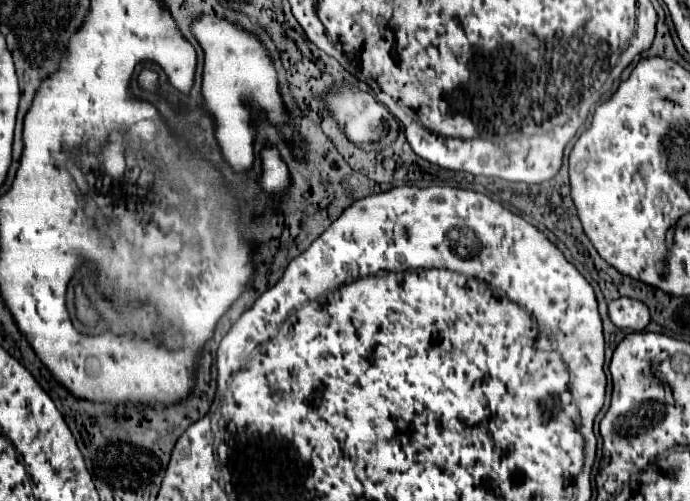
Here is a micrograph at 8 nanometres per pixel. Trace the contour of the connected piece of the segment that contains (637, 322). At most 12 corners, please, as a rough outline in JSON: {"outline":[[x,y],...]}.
{"outline":[[631,298],[609,302],[615,328],[641,332],[649,324],[647,306]]}

